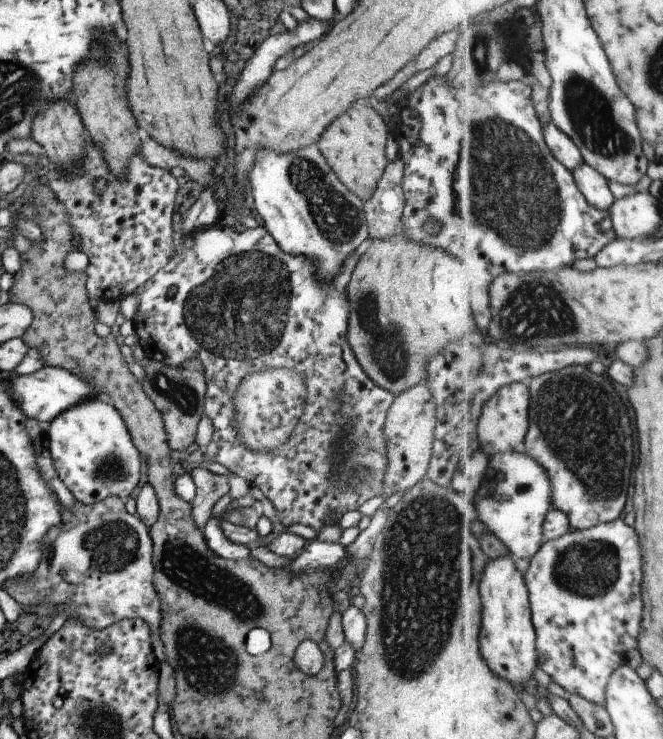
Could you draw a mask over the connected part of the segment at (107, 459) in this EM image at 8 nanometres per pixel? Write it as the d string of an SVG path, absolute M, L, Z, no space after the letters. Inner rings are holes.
M89 398L69 406L44 425L47 452L57 478L81 504L91 504L108 496L125 500L139 482L139 452L121 415L106 399Z

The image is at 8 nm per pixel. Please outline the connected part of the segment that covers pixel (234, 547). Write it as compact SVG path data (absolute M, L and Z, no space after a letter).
M210 516L207 522L205 522L205 526L200 530L200 533L205 539L205 544L207 544L207 548L212 550L213 554L224 559L245 560L247 556L251 555L251 550L243 545L227 540L223 536L221 528L219 528L220 519L219 517Z

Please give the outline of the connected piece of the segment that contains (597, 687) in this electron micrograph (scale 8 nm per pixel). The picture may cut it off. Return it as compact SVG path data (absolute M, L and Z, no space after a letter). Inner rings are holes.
M621 518L608 523L599 523L588 529L571 530L557 540L546 541L535 557L530 559L530 565L524 577L528 583L530 601L532 602L533 624L537 632L537 652L540 655L542 670L567 692L577 694L586 700L605 706L608 697L609 680L613 672L620 666L627 664L627 656L631 649L639 647L639 634L644 614L644 554L640 553L641 543L635 527L627 526Z

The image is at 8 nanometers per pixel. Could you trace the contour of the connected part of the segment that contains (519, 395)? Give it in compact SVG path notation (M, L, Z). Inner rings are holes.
M515 382L507 384L497 391L485 403L480 422L478 436L480 438L480 450L493 457L495 454L507 452L507 450L525 450L525 439L528 437L531 426L532 391L528 382Z

